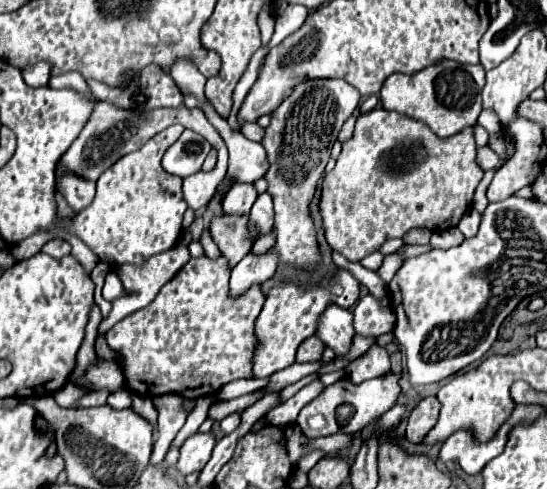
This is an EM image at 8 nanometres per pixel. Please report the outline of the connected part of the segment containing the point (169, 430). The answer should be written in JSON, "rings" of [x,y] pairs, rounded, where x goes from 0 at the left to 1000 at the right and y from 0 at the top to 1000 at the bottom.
{"rings":[[[307,804],[296,812],[296,824],[282,824],[289,836],[289,898],[274,935],[278,955],[289,955],[296,947],[311,906],[340,861],[340,845],[325,840],[325,824],[333,824],[333,812],[322,804]]]}

